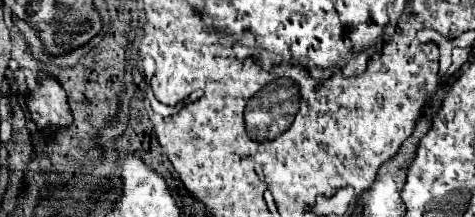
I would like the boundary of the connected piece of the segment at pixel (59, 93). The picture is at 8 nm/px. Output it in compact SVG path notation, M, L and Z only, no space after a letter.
M47 76L41 82L39 90L27 96L27 106L31 120L37 124L39 132L45 130L57 132L59 128L67 128L73 122L73 114L67 104L65 90L51 76Z

